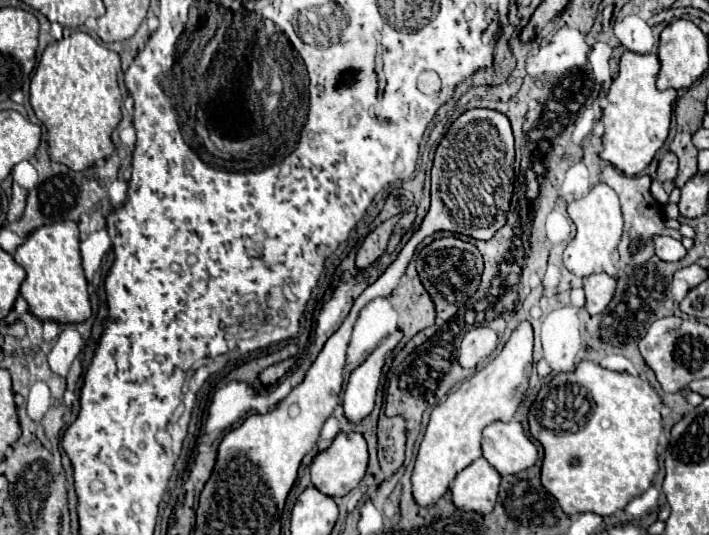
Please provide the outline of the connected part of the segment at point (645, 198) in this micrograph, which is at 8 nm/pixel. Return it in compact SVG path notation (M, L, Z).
M606 165L604 171L602 171L602 181L606 185L610 185L616 191L616 195L620 197L622 215L624 215L624 231L622 231L622 241L618 245L618 251L620 251L620 261L624 265L642 265L642 263L646 263L654 255L652 235L664 233L664 235L672 235L676 239L682 239L680 231L664 227L664 219L660 215L660 205L650 195L650 177L648 175L626 177L618 169L614 169L612 165Z

